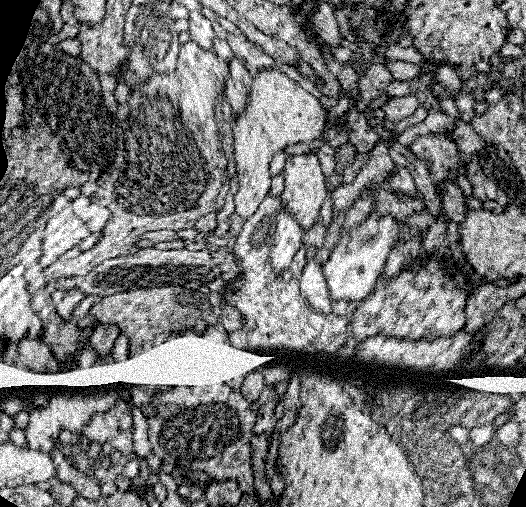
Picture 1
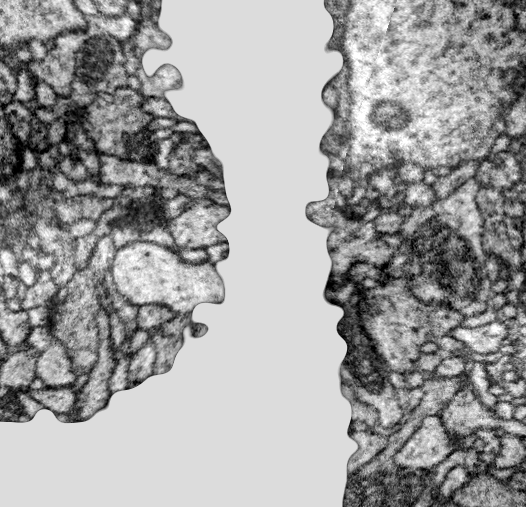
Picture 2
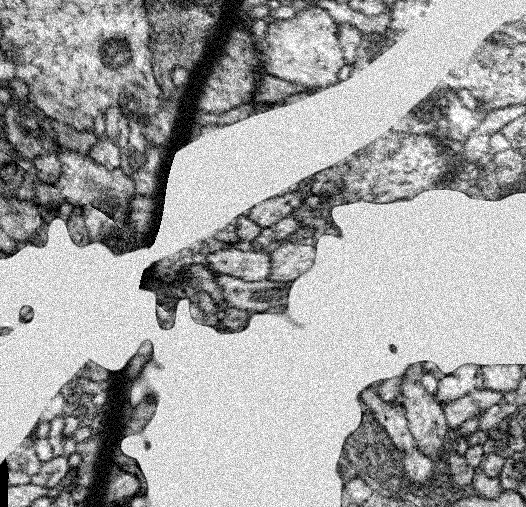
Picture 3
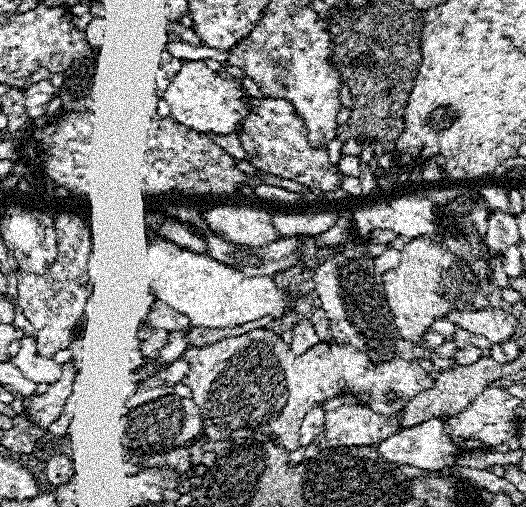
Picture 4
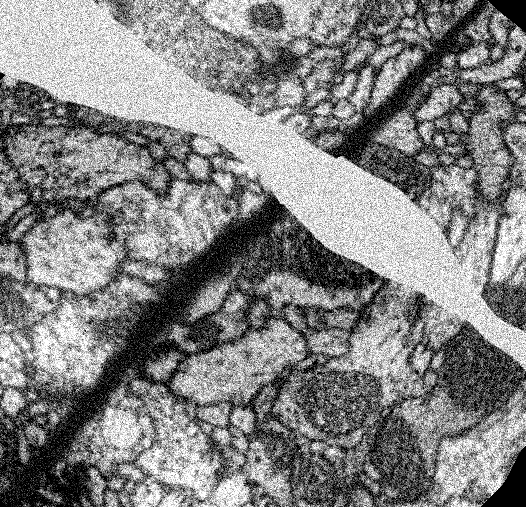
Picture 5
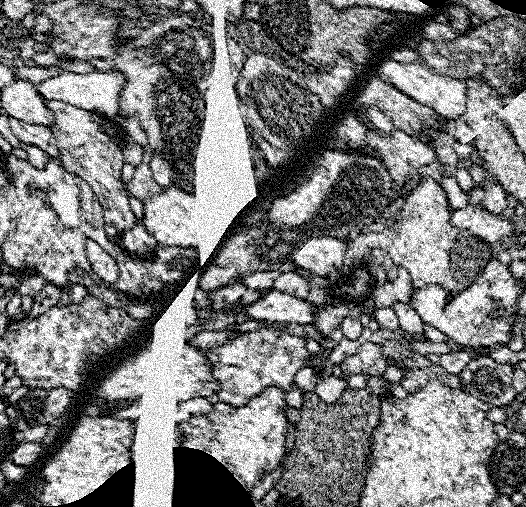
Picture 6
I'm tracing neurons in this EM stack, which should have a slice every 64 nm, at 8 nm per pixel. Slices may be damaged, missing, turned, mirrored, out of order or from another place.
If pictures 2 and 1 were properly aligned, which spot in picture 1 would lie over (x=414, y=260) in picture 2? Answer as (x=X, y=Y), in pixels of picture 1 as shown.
(x=212, y=403)

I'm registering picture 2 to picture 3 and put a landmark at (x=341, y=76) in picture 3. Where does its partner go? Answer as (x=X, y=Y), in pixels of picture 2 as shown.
(x=136, y=86)

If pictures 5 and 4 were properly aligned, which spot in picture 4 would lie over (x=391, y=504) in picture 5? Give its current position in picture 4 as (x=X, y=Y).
(x=195, y=503)

